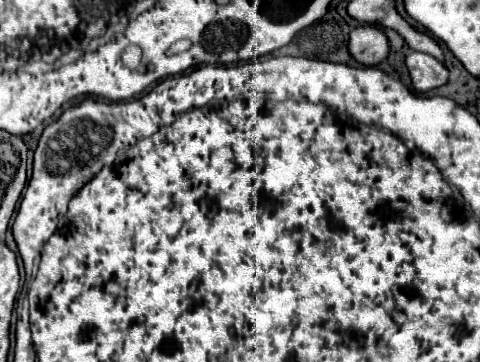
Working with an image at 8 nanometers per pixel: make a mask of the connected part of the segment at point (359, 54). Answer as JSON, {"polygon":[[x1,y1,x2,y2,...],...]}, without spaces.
{"polygon":[[360,26,350,32,348,50,360,64,376,66,388,56,390,46,388,46,388,38,380,28]]}

